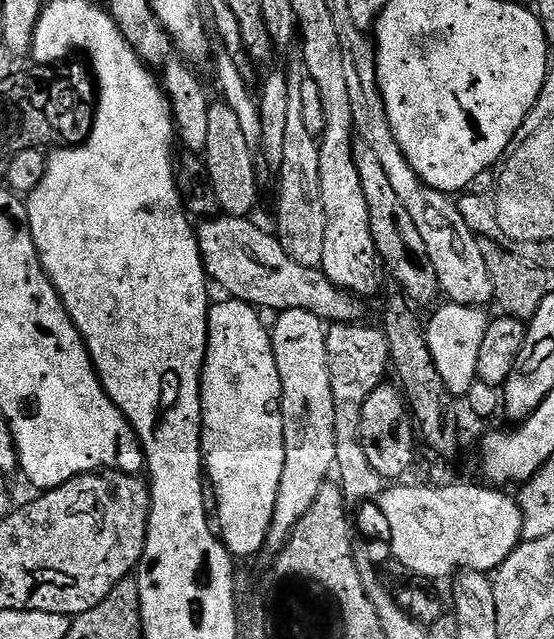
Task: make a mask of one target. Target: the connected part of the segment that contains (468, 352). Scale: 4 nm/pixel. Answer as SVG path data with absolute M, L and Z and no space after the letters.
M451 301L445 304L445 307L437 306L431 312L432 320L426 323L430 355L434 357L434 365L438 365L438 373L446 389L450 389L450 393L457 397L467 397L478 381L478 349L482 349L482 341L486 338L490 315L487 315L484 307L458 305Z

